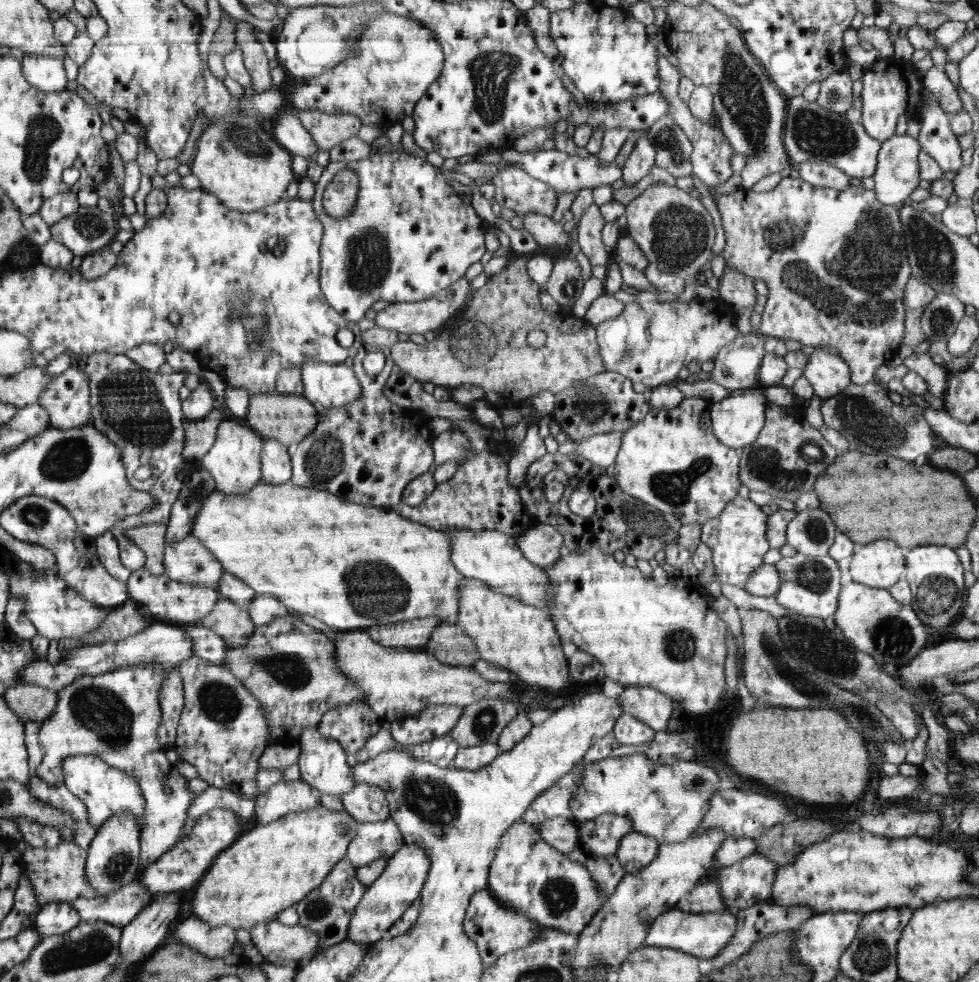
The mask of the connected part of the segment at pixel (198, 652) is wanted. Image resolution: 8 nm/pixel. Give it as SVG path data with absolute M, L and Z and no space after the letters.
M202 624L186 625L184 630L193 640L193 654L218 665L225 664L227 645L211 628Z

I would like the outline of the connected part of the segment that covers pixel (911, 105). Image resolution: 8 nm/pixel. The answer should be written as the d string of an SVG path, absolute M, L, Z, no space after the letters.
M894 56L880 57L864 69L861 78L862 122L865 131L876 140L884 142L894 135L896 122L902 114L921 118L918 141L921 150L930 155L943 172L958 172L962 168L962 148L949 123L949 114L939 107L935 96L926 88L919 71L909 61Z

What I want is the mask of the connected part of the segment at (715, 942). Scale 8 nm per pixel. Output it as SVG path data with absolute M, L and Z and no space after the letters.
M675 907L654 921L645 944L649 947L678 950L702 958L704 963L711 963L714 958L718 958L718 952L726 948L727 942L736 936L736 930L738 919L734 912L688 914Z

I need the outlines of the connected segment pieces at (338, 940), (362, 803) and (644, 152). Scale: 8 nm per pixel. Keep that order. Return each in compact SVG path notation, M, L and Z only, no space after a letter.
M342 859L337 862L332 872L321 882L321 886L318 886L318 889L294 906L298 912L299 925L312 930L319 938L320 949L316 950L312 958L316 958L318 954L326 953L332 945L340 945L348 938L349 926L368 889L369 886L362 885L357 879L356 867L347 859Z
M359 782L340 799L344 809L348 810L358 823L382 821L389 816L389 804L385 792L379 786Z
M644 136L634 145L631 155L623 166L623 176L626 185L634 185L646 176L656 163L656 147Z

